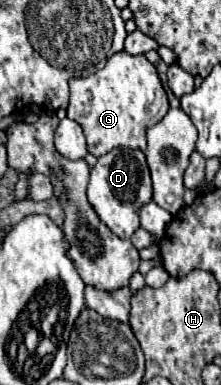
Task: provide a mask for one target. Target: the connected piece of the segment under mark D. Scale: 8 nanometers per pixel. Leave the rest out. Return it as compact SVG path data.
M113 149L99 157L97 165L91 169L91 179L87 187L87 197L89 203L93 205L97 217L121 239L129 239L137 229L139 229L139 211L137 207L143 207L145 203L151 201L153 187L151 187L151 177L149 177L149 167L145 161L145 153L141 149Z

